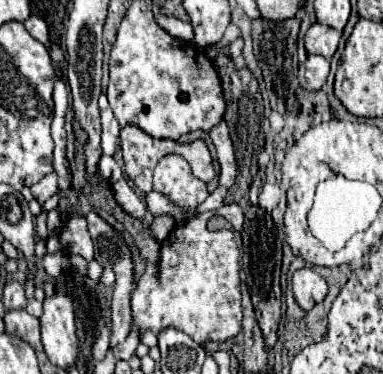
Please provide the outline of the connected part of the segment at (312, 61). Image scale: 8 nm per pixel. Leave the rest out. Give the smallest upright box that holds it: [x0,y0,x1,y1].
[300,55,330,91]

